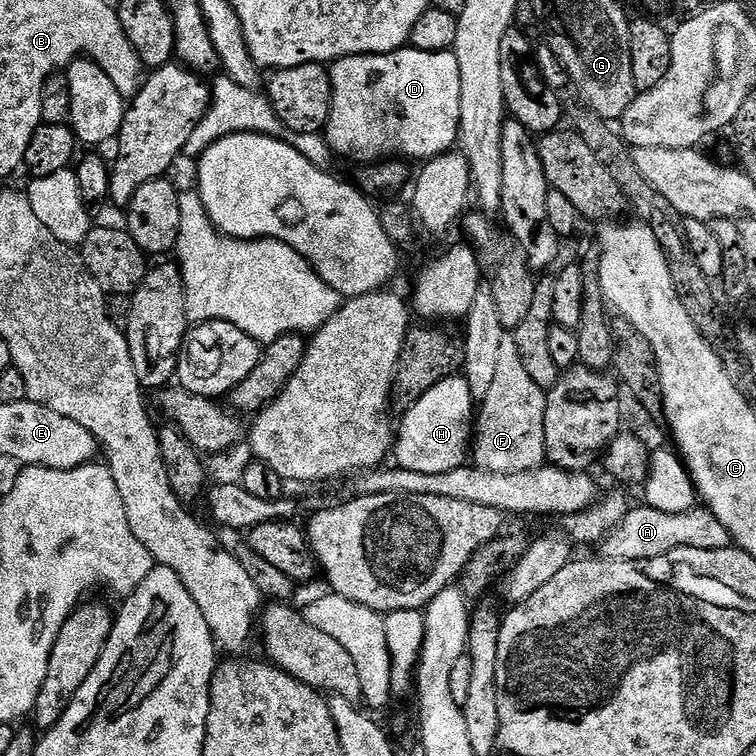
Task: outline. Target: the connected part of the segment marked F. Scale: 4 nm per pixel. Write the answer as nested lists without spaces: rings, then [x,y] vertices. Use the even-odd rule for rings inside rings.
[[[511,334],[502,338],[502,346],[499,347],[498,362],[496,363],[495,377],[490,390],[484,400],[479,401],[478,415],[474,420],[474,456],[476,452],[475,467],[485,468],[494,474],[518,474],[529,472],[541,467],[546,460],[546,406],[548,397],[545,389],[530,378],[526,366],[522,366],[522,358],[518,355],[518,346]]]

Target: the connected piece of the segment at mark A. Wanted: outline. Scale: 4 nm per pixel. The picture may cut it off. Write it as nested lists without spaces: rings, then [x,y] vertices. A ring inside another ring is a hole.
[[[647,506],[629,507],[626,518],[610,530],[608,537],[598,545],[599,555],[614,562],[642,562],[650,558],[662,558],[670,550],[693,548],[694,550],[722,550],[732,544],[732,535],[703,506],[695,506],[685,513],[666,513]]]

